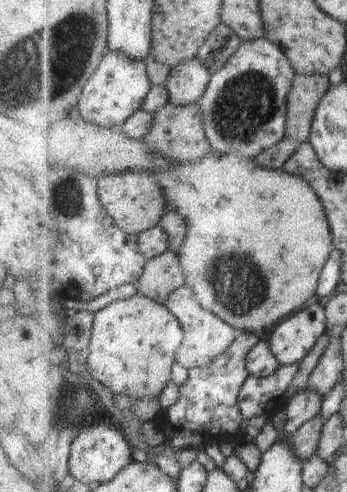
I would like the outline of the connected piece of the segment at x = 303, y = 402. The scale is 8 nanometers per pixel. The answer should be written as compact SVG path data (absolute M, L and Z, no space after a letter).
M305 389L297 393L285 403L287 410L286 434L295 434L306 422L322 413L326 396L313 389Z

